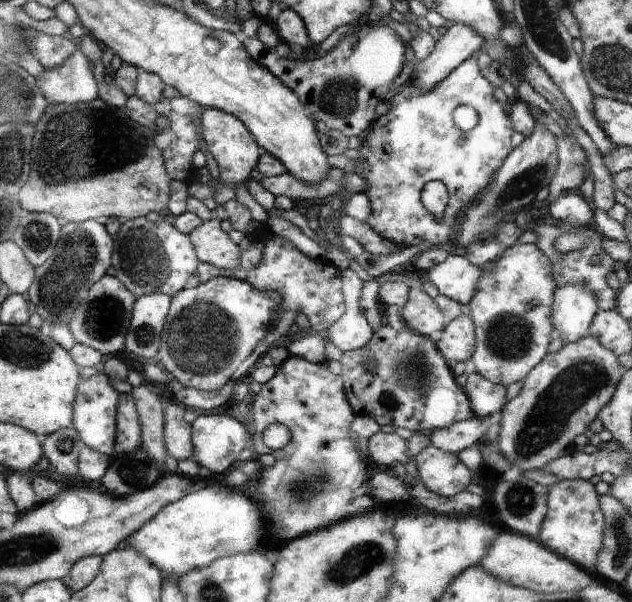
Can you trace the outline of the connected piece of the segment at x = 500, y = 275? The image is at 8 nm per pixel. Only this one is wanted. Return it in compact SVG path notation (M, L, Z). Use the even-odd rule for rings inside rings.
M534 243L507 247L498 260L480 268L484 274L473 293L473 300L468 303L476 329L472 362L480 376L507 387L512 382L524 380L547 355L557 282L549 258Z

